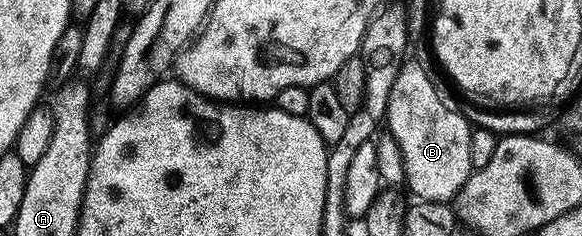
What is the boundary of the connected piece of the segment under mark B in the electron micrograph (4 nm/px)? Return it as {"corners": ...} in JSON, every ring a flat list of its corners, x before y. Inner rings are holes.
{"corners":[[402,64,395,79,395,87,391,87,388,125,388,136,393,137,395,143,399,143,399,151,403,151,405,182,407,189,414,193,412,196,422,201,452,202,474,170,471,163,471,122,441,98,440,91,433,86,433,81,423,66]]}

